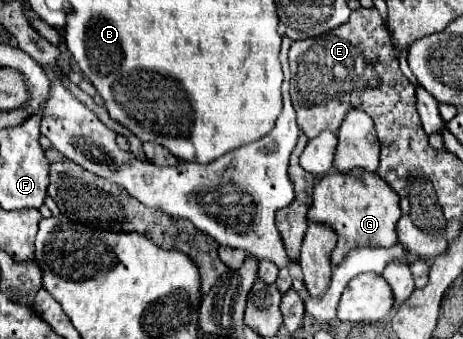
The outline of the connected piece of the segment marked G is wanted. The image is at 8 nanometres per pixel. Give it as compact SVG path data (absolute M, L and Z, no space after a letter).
M341 175L321 177L313 189L313 203L307 213L309 223L325 223L337 233L337 247L331 253L331 265L337 267L353 247L391 247L397 243L395 225L401 217L399 197L379 175Z

